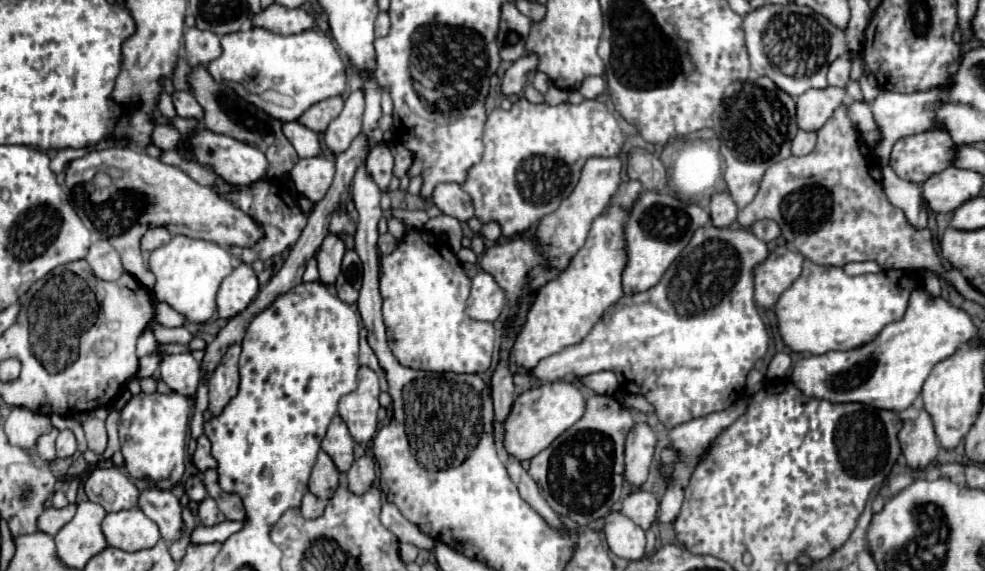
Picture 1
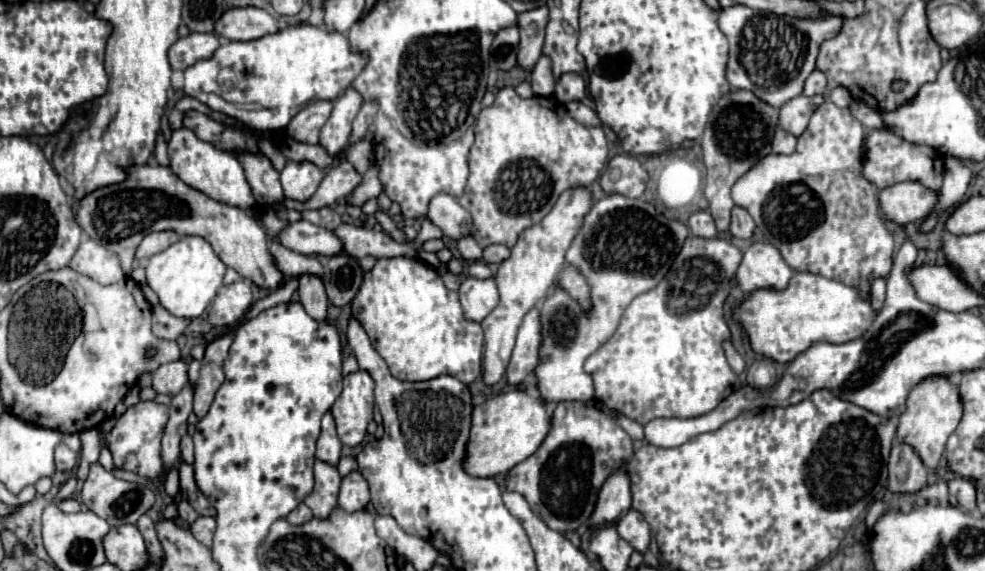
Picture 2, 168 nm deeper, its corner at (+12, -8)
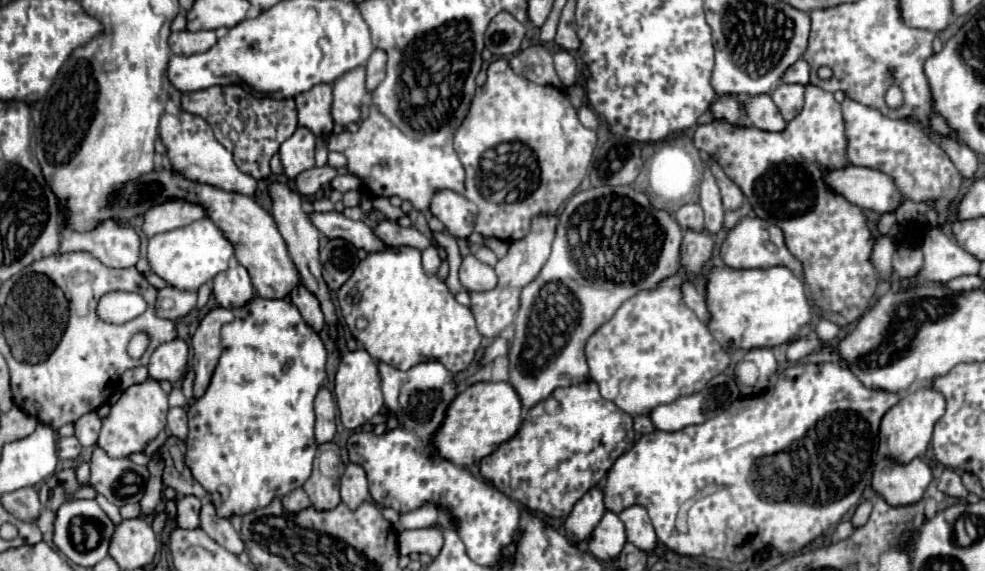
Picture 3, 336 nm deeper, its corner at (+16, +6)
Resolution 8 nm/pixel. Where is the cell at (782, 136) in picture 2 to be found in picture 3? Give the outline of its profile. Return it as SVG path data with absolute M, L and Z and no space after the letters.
M766 93L748 97L746 101L742 101L742 109L744 109L746 117L752 121L752 125L758 127L758 129L764 129L764 131L780 131L786 125L784 117L776 109L772 97L766 95Z

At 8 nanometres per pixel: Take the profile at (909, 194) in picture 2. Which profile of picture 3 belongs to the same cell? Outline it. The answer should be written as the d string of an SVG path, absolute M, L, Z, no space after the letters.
M846 165L824 173L824 183L832 193L842 195L852 205L876 213L896 211L902 201L892 177L876 169Z

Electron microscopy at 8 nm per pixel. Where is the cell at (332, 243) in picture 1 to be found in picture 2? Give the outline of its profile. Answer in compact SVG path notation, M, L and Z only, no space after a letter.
M300 275L300 303L304 303L304 309L308 315L314 319L326 319L326 307L328 307L328 297L324 291L322 277L318 275Z

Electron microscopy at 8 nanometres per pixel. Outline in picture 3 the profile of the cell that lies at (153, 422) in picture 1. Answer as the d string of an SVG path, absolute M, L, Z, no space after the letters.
M148 377L146 381L128 387L122 397L112 405L108 417L104 417L98 445L110 457L128 457L130 453L144 451L146 445L156 439L156 435L166 427L168 409L168 395L162 391L160 381Z

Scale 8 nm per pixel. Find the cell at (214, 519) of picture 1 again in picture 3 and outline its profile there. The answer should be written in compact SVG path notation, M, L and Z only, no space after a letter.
M206 503L200 513L200 527L204 533L208 533L218 545L228 549L234 555L240 555L244 551L244 541L234 531L232 523L226 517L216 515L216 507L212 503Z

